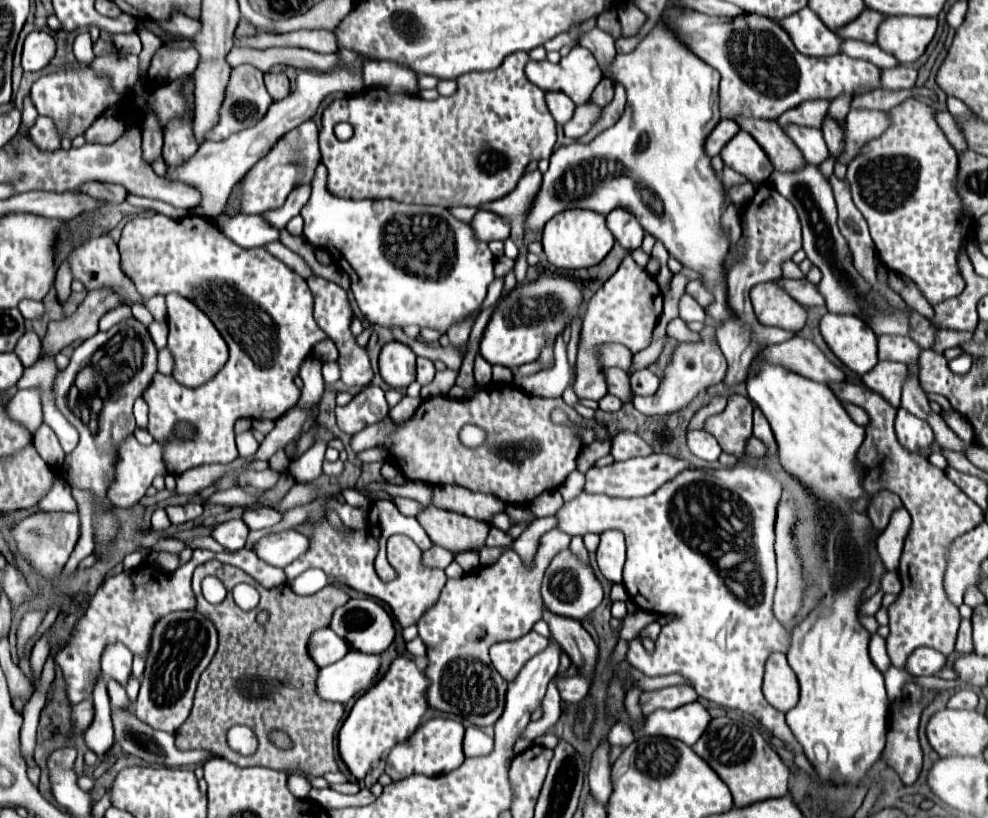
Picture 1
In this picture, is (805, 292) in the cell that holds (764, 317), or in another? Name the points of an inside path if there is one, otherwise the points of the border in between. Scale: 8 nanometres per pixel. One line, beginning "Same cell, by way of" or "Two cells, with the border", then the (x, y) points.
Two cells, with the border (778, 280), (784, 287), (784, 290), (793, 299), (806, 306), (806, 308)

